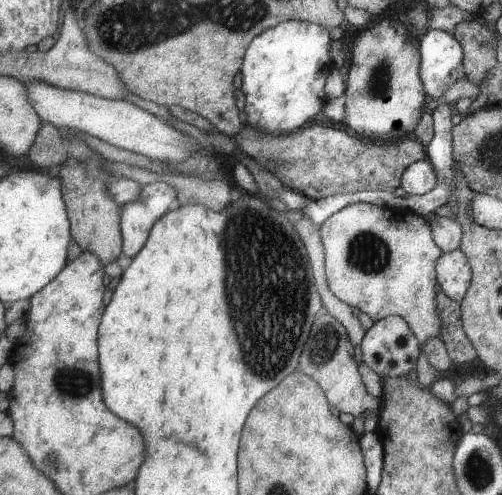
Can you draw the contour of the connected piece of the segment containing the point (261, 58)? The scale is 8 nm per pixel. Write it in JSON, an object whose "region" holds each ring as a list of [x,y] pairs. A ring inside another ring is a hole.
{"region":[[[286,20],[273,28],[268,28],[256,36],[252,49],[248,49],[248,61],[244,61],[242,73],[242,91],[246,96],[245,115],[250,126],[273,134],[292,134],[308,121],[312,121],[322,107],[325,107],[326,95],[324,83],[332,71],[334,63],[330,55],[331,32],[323,25],[306,20]]]}

